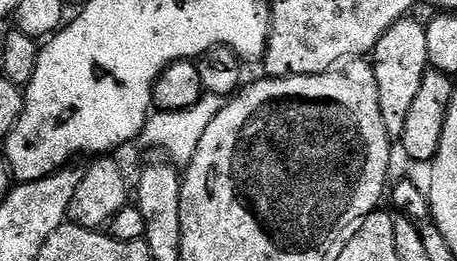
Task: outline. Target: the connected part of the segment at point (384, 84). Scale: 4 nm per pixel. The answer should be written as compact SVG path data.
M407 17L392 24L374 46L372 66L380 97L380 117L384 117L384 129L390 134L391 140L401 140L404 121L408 121L408 112L416 101L420 81L424 81L424 73L430 67L425 26L421 22L418 24L414 17Z

